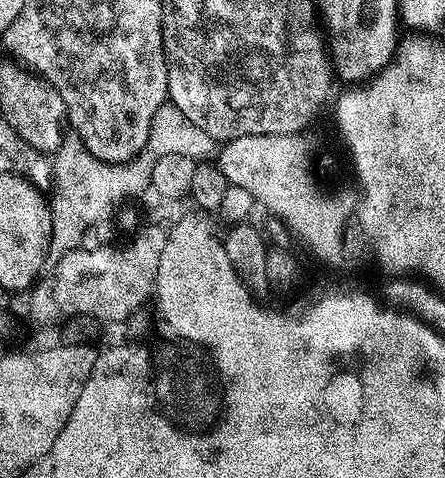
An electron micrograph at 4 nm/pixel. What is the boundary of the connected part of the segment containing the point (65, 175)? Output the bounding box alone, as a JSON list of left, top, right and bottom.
[50,134,151,246]

